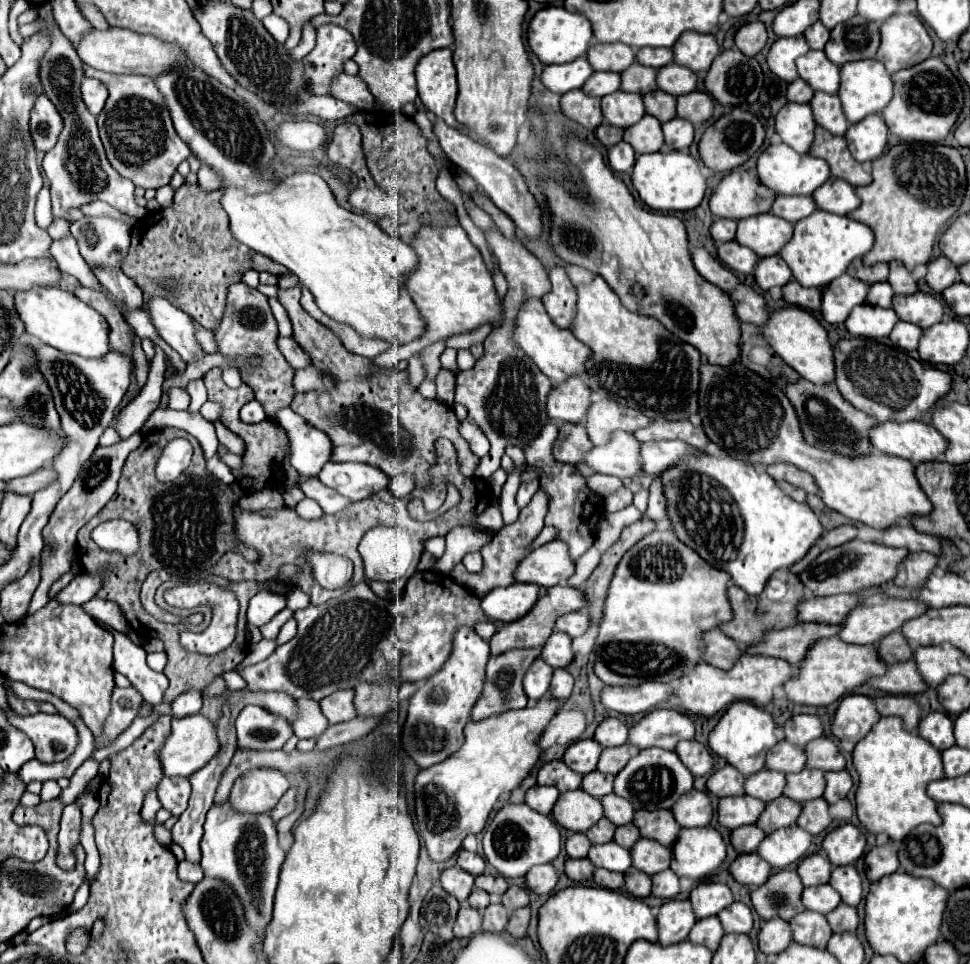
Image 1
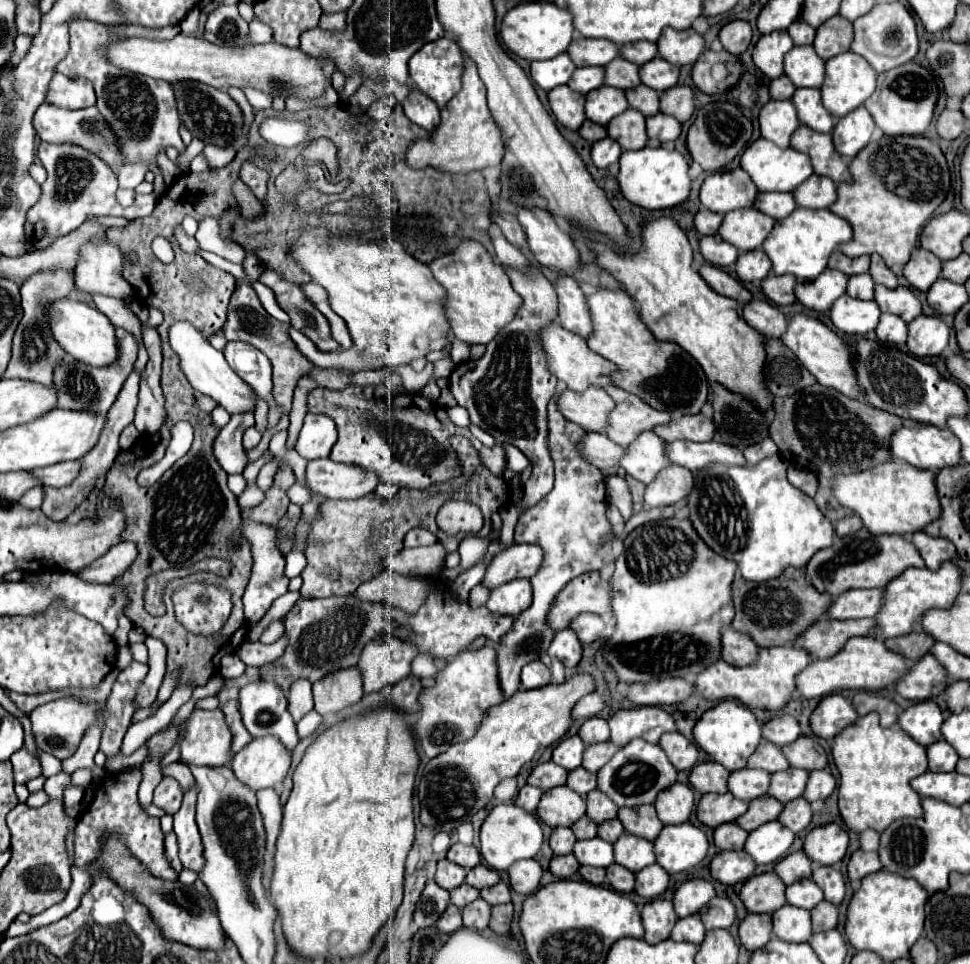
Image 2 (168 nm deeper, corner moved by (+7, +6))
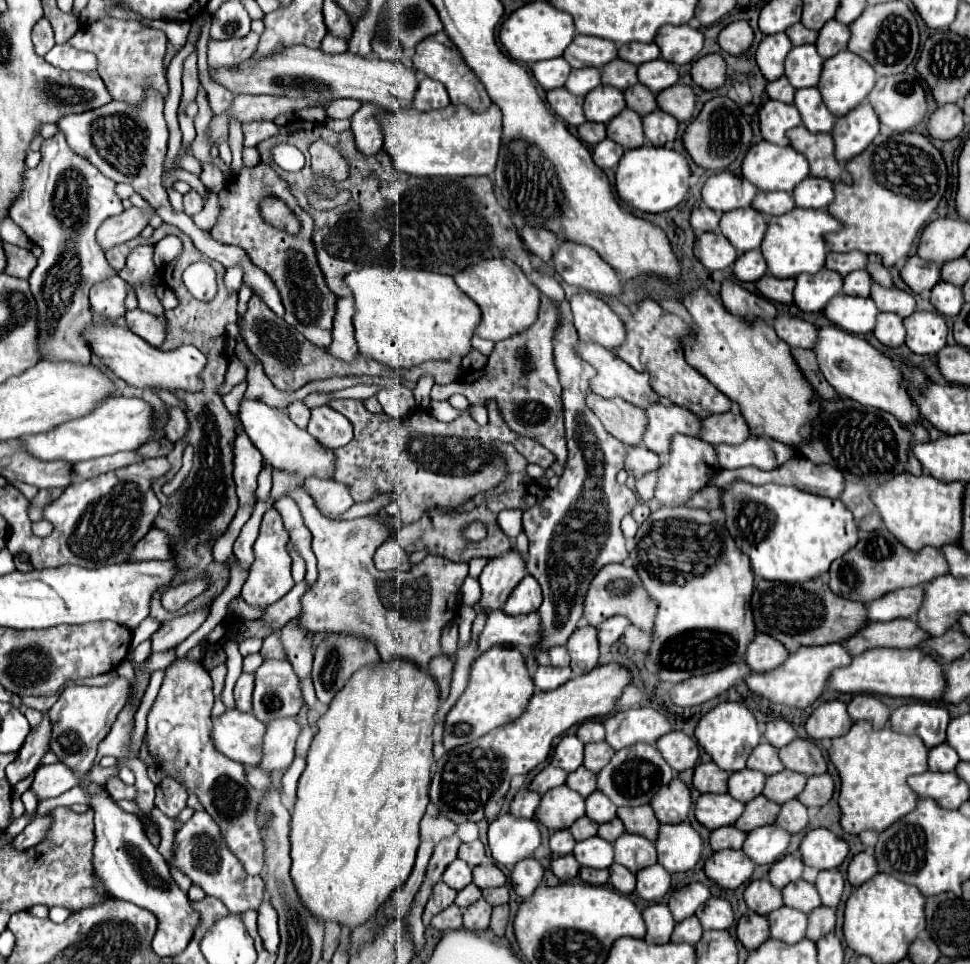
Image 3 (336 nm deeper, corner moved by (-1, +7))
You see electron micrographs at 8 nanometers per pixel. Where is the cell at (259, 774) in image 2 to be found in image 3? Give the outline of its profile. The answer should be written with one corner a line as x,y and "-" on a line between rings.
281,717
267,725
267,733
263,739
263,761
259,767
267,773
281,769
285,771
293,761
295,741
301,733
301,725
297,717

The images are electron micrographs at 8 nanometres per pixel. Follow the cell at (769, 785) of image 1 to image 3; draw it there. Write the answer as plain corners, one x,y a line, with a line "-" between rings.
741,769
737,773
731,773
729,777
729,795
741,803
747,803
751,799
755,799
757,795
761,795
763,787
765,787
765,775
759,771
749,771
749,769

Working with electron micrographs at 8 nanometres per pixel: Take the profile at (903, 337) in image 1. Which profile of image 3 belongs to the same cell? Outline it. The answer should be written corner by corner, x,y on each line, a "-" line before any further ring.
879,313
873,335
887,347
899,347
905,341
903,319
895,313

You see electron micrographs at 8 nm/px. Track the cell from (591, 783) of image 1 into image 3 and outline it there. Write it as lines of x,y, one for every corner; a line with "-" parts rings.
579,767
577,771
573,771
573,773
567,775
565,785
569,789
575,789
579,795
587,797
587,795
591,795
597,789
597,775
591,773
591,771
587,771
585,767

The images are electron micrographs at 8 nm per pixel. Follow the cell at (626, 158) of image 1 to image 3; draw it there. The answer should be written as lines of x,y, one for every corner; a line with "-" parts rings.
605,139
601,143
597,143
593,147
593,163
599,167
599,169
609,169
609,167
615,167
619,163
623,155
623,147
617,145
615,141
611,139

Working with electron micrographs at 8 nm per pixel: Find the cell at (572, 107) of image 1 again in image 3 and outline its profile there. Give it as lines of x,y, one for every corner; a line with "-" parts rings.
565,87
547,91
547,103
555,111
555,115
561,117
561,121
565,121
567,125
577,127
577,125
585,123
583,97
577,97
573,93
569,93

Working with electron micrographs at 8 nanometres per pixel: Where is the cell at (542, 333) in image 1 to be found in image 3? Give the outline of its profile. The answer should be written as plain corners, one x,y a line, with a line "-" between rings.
577,343
575,349
577,349
581,359
585,359
587,363
591,363
597,369
597,377
591,379
591,391
593,393
597,393
605,399
621,397
621,399
625,399
631,405
637,405
641,409
647,409
649,405
657,403
661,399
657,393
653,393
653,387
649,385
649,375
635,371
631,365
621,361
621,357
617,357
613,351
601,347
601,345
591,345
591,343

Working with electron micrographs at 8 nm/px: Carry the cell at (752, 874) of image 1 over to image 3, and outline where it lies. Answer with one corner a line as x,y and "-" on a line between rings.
717,851
705,861
705,875
723,889
737,889
745,883
755,865
743,851

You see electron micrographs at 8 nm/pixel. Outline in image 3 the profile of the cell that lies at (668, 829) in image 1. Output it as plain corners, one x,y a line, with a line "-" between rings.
641,805
641,807
619,807
617,809
617,817
623,821
627,833
641,835
641,837
645,837
649,841
655,841
657,839
659,821
653,815
653,809
649,805

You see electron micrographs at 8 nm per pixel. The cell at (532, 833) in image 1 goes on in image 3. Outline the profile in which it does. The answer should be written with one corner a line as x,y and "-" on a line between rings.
511,813
497,817
491,825
489,825
489,849
491,855
497,863
505,865
505,867
513,867
515,863
519,863
521,859
533,857
533,851
539,847
541,843
541,833
539,827
533,819
517,819

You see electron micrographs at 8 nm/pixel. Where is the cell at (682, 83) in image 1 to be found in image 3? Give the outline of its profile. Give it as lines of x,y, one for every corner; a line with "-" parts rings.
657,59
657,61
649,61
645,65
639,65
637,77
639,77
639,83
643,83
653,95
657,95
659,91
675,85
679,79
679,73
675,71
675,67
669,61

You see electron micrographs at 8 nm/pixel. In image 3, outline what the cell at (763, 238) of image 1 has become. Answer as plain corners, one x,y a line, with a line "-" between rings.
753,207
735,209
723,213
719,221
719,229
729,239
729,243
737,249
737,253
745,253
751,249
759,249
767,231
767,219

